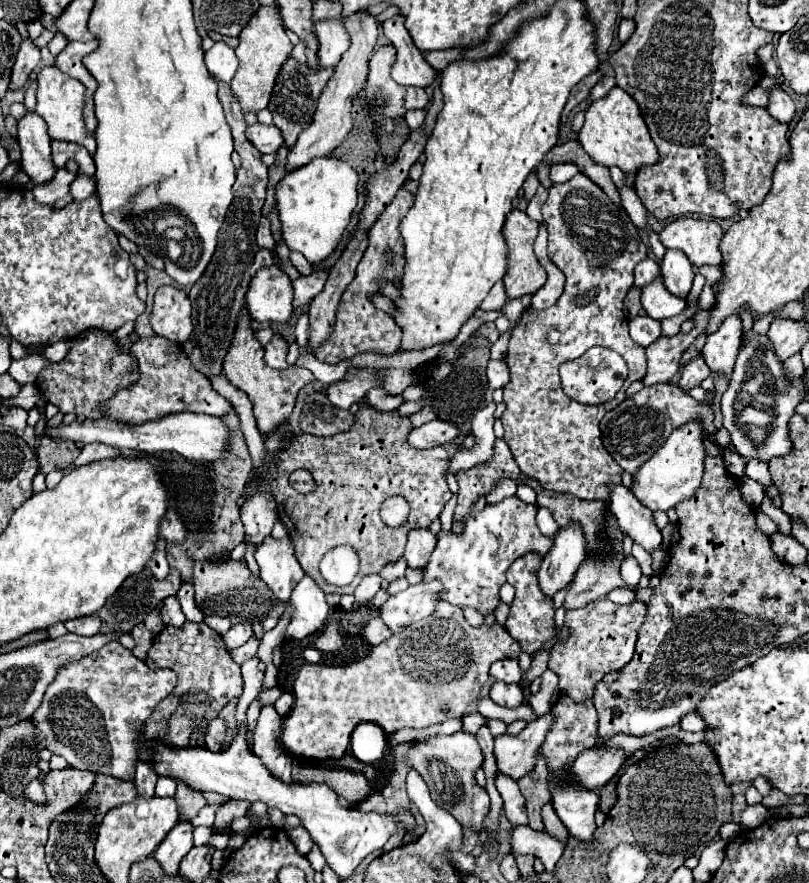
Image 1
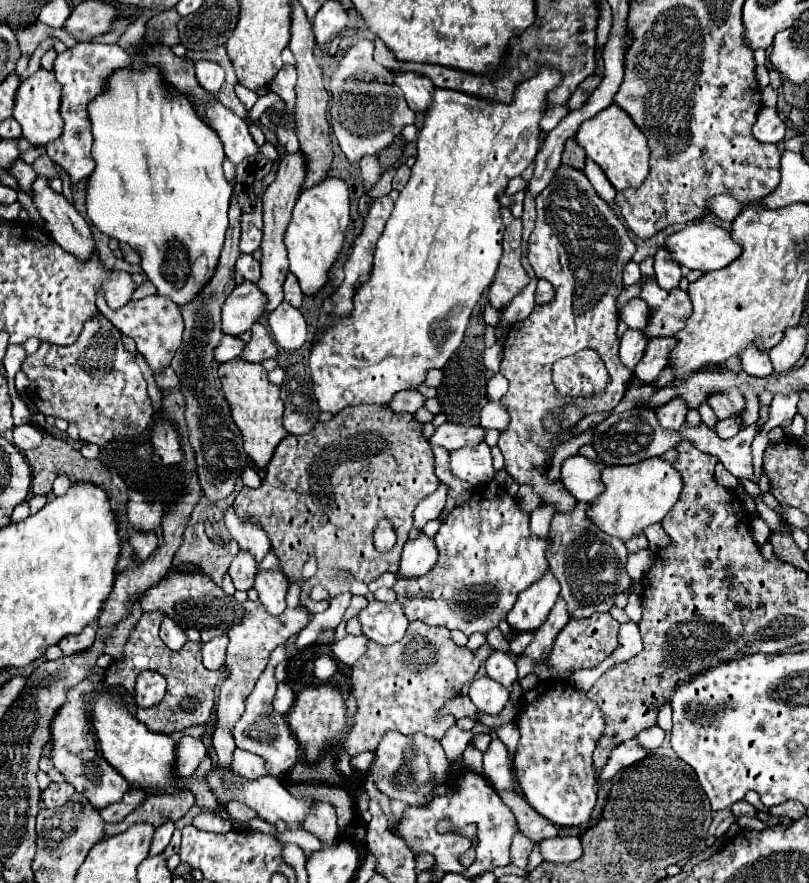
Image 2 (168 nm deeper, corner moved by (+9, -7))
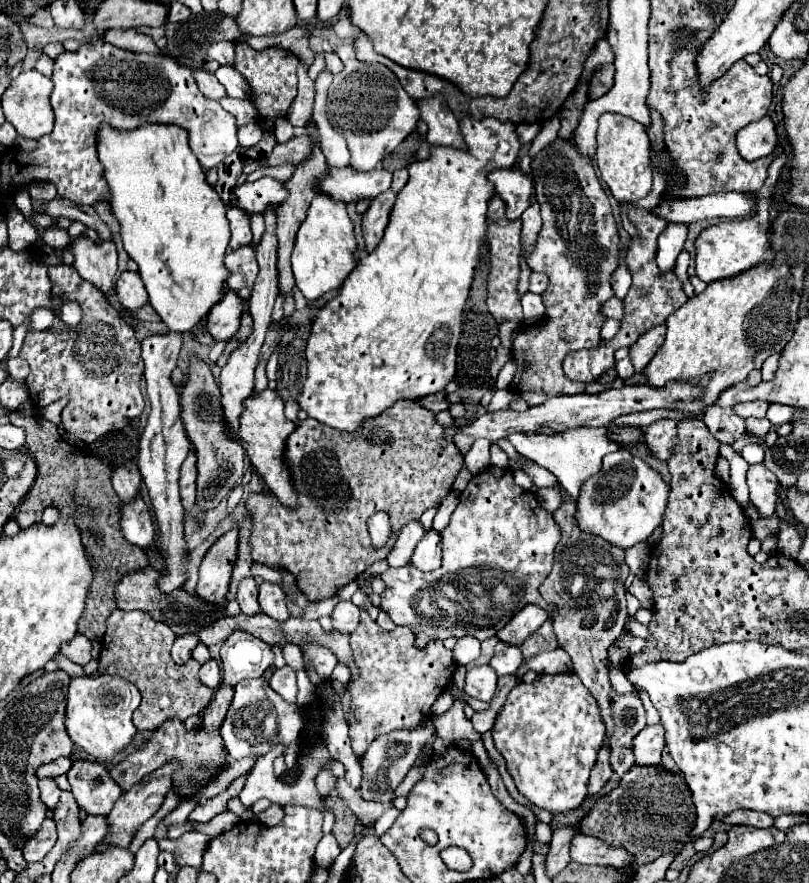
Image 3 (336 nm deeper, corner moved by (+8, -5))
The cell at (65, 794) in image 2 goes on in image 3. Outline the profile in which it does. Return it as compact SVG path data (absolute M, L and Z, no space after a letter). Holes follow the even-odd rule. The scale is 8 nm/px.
M40 779L40 797L46 807L54 809L56 803L60 801L60 789L52 779Z

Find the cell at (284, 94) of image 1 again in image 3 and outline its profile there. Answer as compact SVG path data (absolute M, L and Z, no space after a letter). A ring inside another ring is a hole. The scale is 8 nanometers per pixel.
M294 137L294 139L274 147L268 165L286 165L286 163L298 165L302 159L306 159L310 155L310 149L312 149L310 137L300 137L300 139Z

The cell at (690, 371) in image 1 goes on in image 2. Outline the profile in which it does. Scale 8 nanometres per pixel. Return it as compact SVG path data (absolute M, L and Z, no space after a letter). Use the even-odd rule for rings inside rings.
M673 399L667 405L663 405L661 409L657 409L657 421L667 431L677 431L677 427L681 427L685 423L685 415L687 415L687 409L681 399Z

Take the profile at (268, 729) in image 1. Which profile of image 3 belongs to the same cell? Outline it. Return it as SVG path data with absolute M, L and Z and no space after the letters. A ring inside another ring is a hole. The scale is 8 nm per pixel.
M260 677L260 679L246 679L240 681L234 687L234 699L228 709L226 721L222 723L220 735L226 743L230 759L244 759L250 755L264 755L268 753L274 745L284 745L288 749L294 741L298 741L298 735L302 731L302 713L298 705L286 703L272 687L270 683Z

